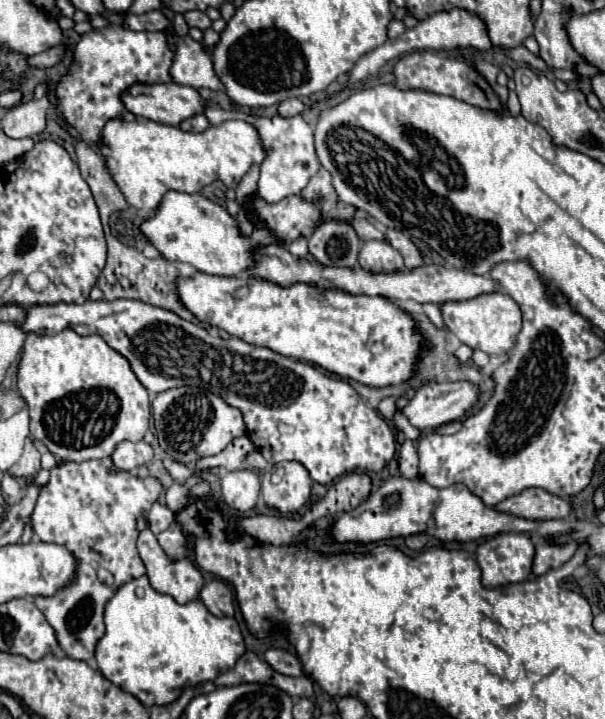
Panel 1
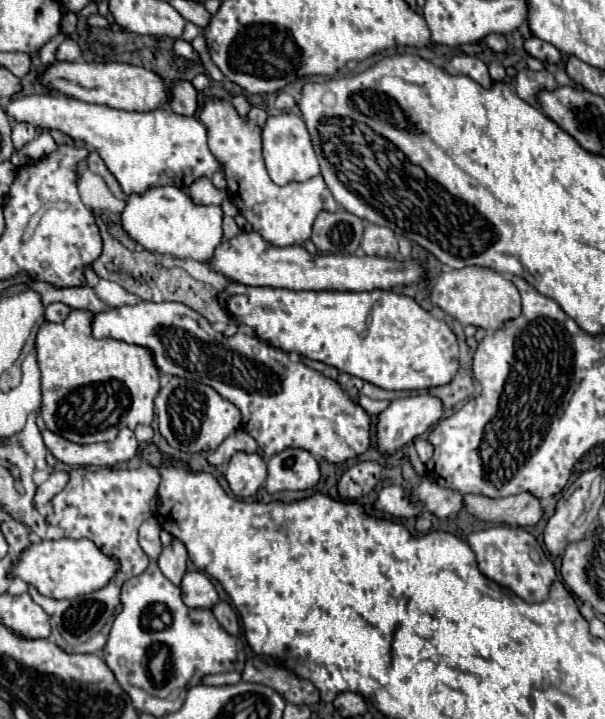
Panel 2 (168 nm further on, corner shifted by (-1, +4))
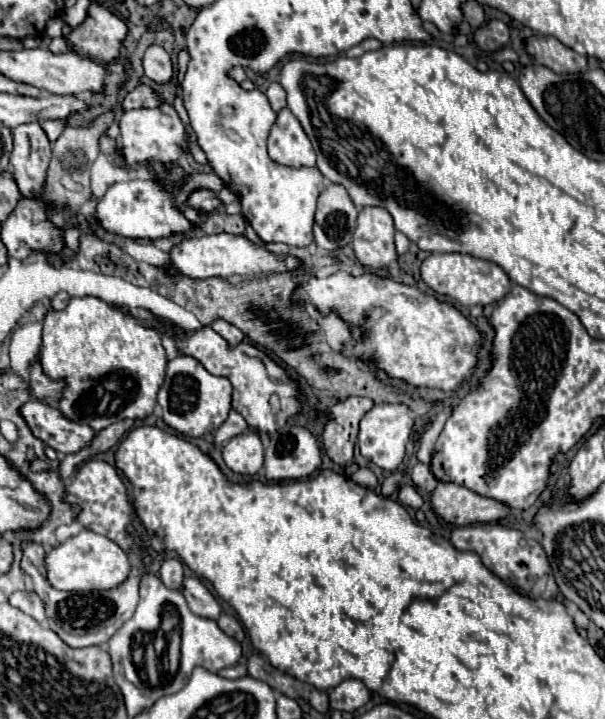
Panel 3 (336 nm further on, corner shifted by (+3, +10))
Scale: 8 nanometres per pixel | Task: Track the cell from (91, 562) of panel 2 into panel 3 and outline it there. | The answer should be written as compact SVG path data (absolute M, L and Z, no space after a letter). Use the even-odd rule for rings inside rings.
M82 530L80 534L46 552L44 566L48 572L50 586L58 590L110 590L124 582L130 572L130 562L122 548L106 536L100 536L90 530Z

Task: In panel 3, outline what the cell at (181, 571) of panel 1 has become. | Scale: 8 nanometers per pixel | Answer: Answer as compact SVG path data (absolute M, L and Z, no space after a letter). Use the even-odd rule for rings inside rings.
M196 576L184 578L182 594L194 614L202 618L212 618L212 620L218 620L220 617L222 609L218 600L213 594L210 594L210 590L204 586L200 578Z

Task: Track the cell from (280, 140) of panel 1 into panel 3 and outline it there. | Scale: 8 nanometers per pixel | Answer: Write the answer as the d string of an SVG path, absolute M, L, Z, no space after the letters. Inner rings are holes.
M282 108L268 136L268 156L282 166L302 168L316 166L316 154L308 136L304 134L298 118Z

